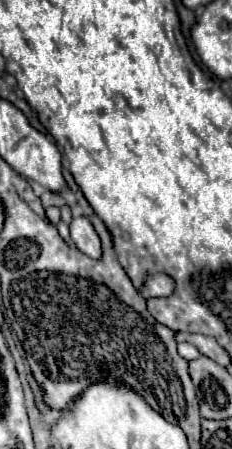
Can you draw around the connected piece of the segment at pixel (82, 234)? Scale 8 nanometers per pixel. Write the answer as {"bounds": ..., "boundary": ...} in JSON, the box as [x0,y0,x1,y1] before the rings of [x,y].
{"bounds":[71,217,103,259],"boundary":[[[77,217],[71,223],[71,239],[77,245],[77,249],[81,253],[85,253],[91,259],[101,259],[103,251],[101,251],[101,239],[97,235],[97,231],[93,229],[91,221],[87,217]]]}

